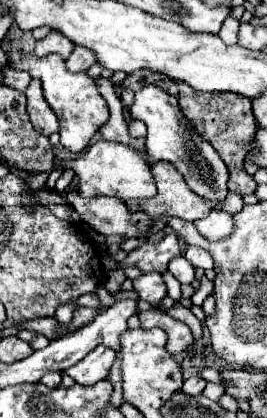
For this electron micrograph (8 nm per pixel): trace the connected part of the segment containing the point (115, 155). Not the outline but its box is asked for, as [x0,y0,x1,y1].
[68,139,156,201]

